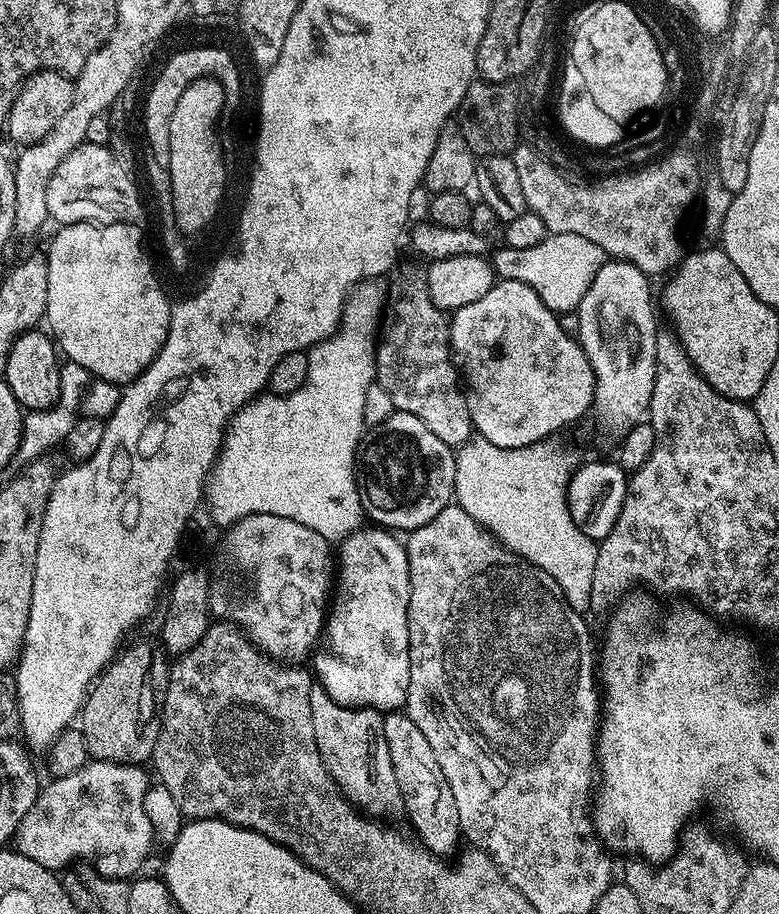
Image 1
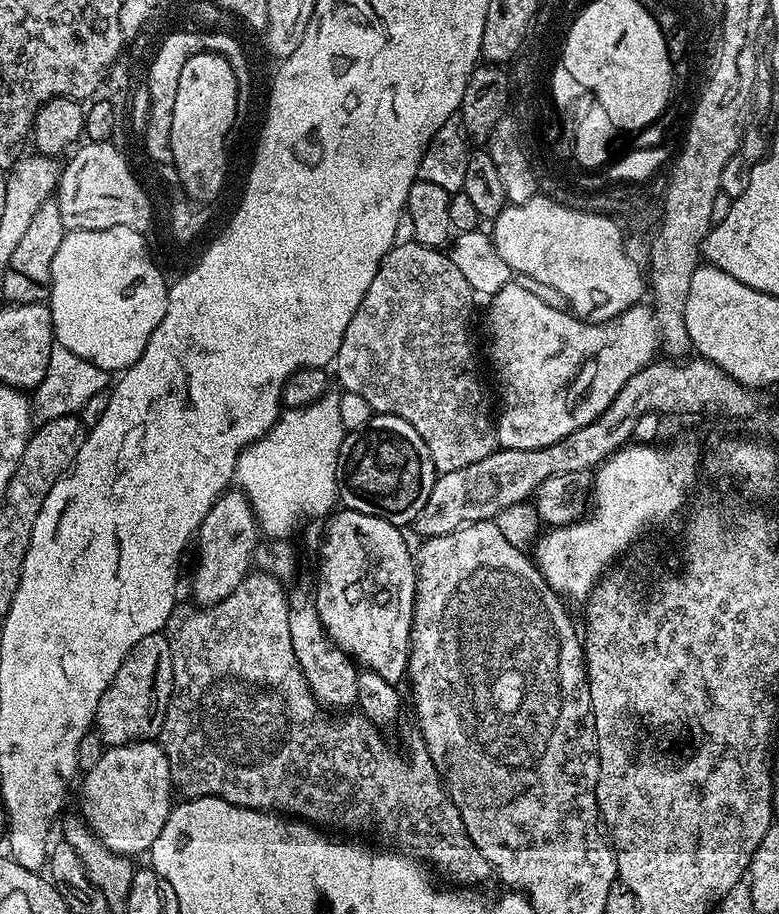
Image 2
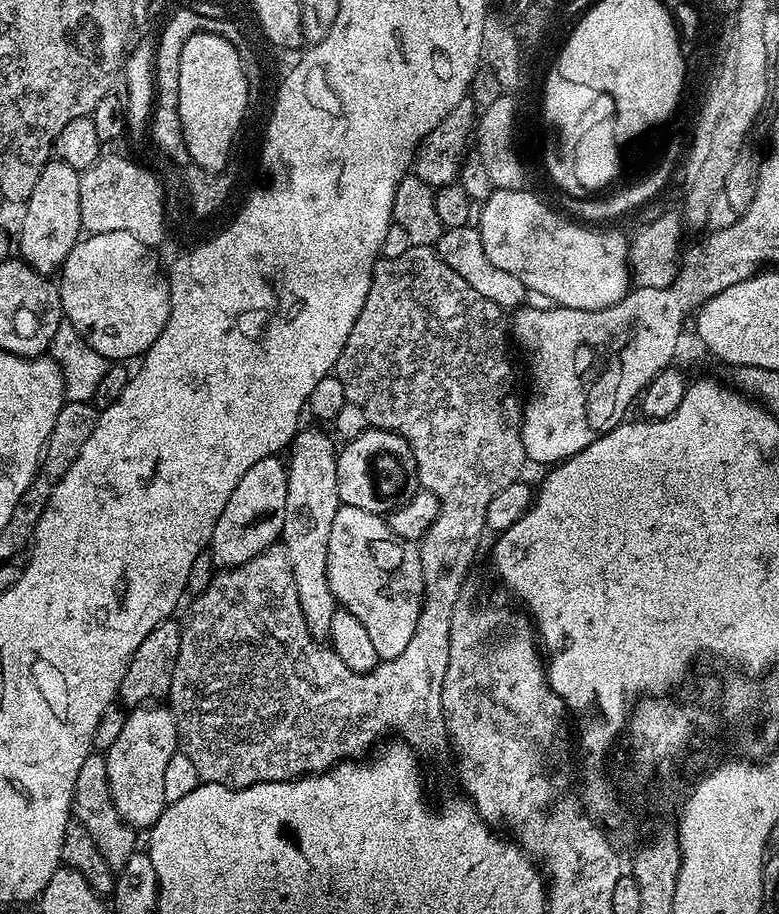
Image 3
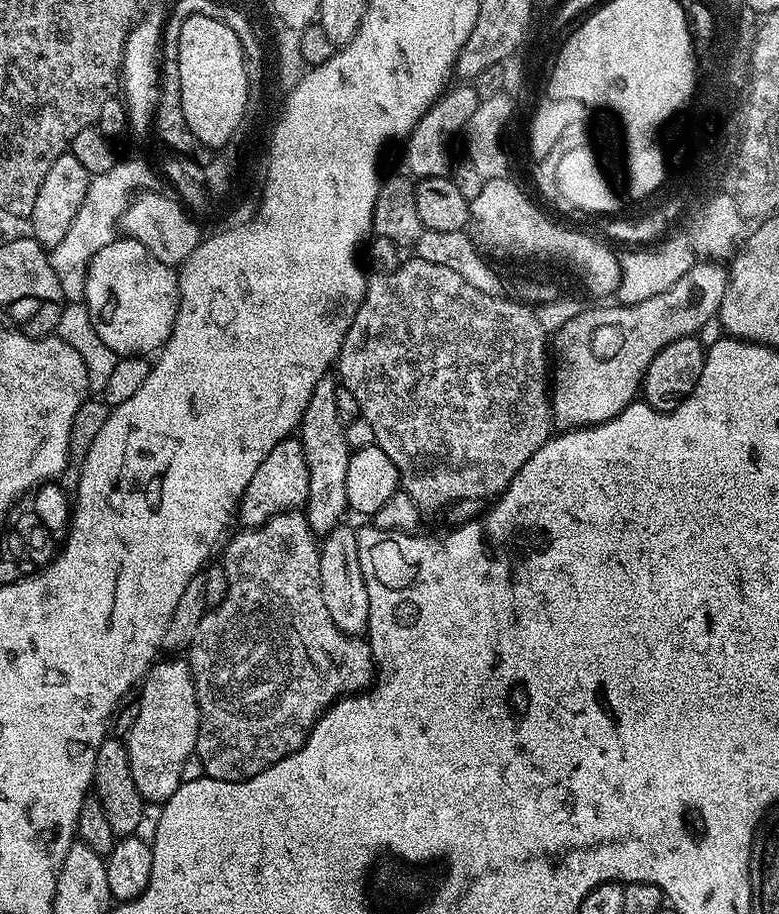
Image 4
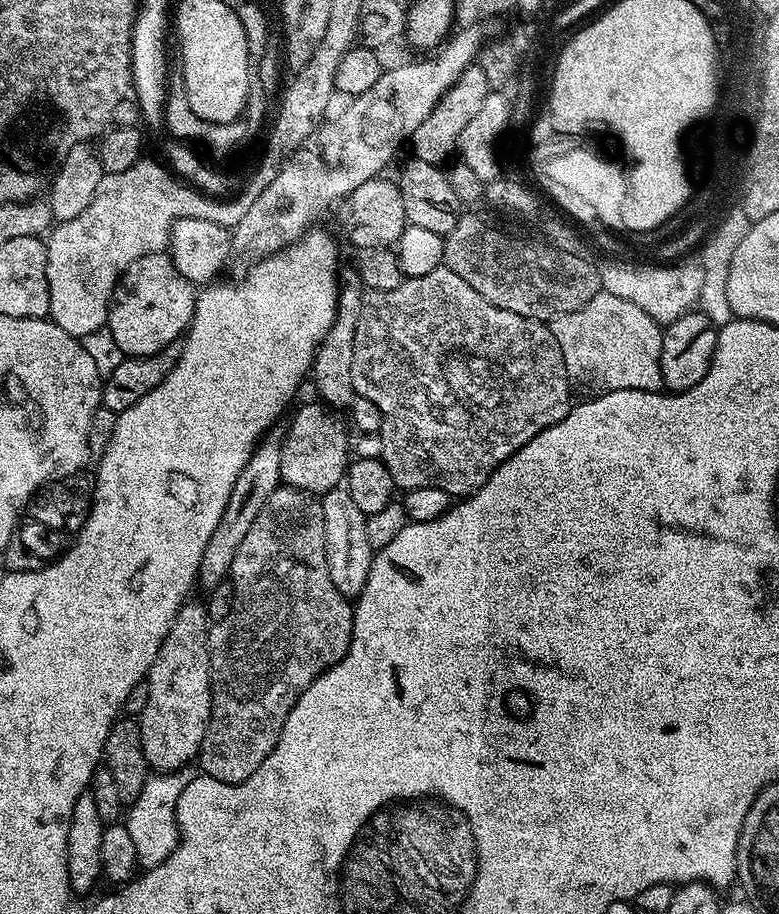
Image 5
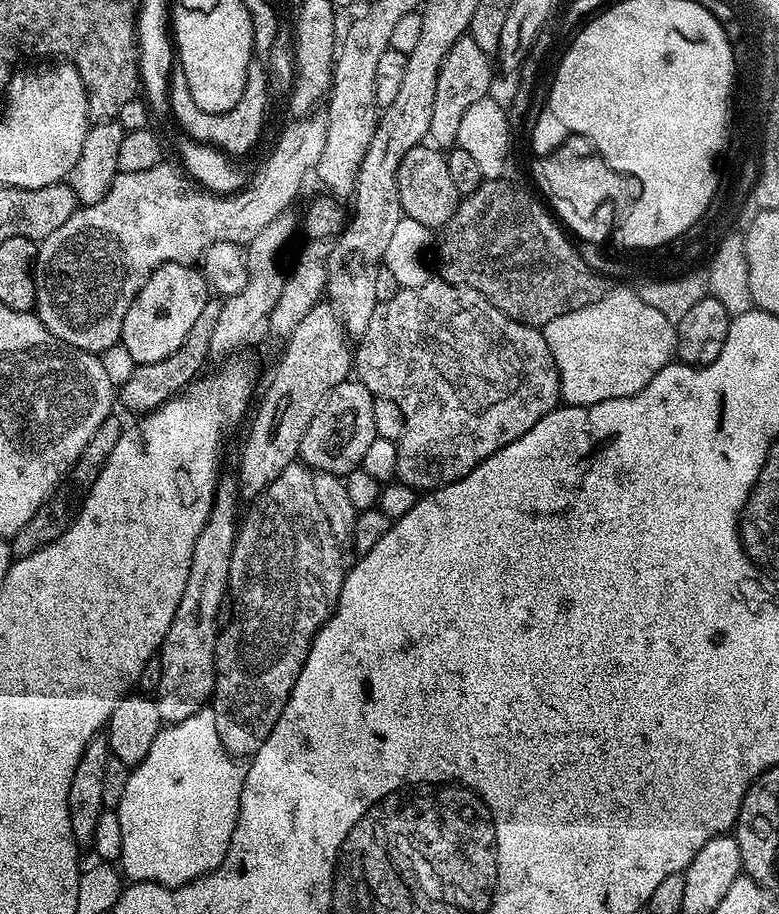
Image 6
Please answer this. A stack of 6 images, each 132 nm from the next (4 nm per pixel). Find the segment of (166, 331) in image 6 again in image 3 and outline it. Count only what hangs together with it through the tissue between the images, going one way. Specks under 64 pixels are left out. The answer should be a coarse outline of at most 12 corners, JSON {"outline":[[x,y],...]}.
{"outline":[[85,235],[58,273],[64,319],[109,362],[170,314],[153,249]]}

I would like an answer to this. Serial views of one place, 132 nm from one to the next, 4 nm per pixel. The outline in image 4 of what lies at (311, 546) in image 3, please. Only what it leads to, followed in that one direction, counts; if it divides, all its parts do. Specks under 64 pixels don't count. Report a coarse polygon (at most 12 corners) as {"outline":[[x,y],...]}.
{"outline":[[335,375],[306,402],[298,439],[310,470],[306,515],[320,538],[349,511],[350,449]]}

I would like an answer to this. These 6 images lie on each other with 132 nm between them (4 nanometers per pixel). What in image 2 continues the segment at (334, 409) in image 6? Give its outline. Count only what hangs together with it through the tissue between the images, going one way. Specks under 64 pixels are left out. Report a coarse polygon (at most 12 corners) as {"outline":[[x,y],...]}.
{"outline":[[229,490],[202,518],[192,596],[238,590],[262,540],[256,511]]}

